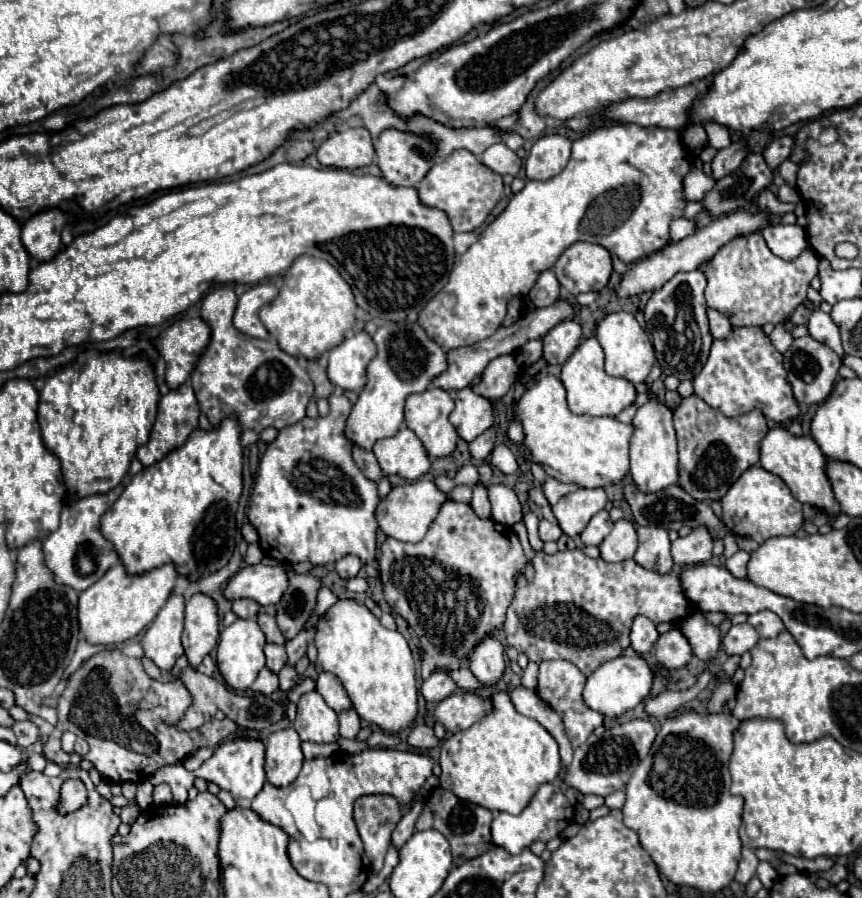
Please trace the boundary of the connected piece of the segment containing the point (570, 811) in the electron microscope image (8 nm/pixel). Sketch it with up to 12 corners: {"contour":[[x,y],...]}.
{"contour":[[552,783],[520,815],[496,813],[494,845],[512,855],[558,837],[574,805]]}

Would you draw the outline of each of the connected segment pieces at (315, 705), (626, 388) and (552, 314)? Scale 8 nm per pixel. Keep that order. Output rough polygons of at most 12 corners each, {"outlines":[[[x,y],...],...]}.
{"outlines":[[[316,691],[298,701],[302,741],[340,739],[338,715]],[[594,337],[562,367],[572,413],[616,417],[638,393]],[[566,297],[494,335],[446,353],[440,389],[464,389],[492,359],[574,315]]]}

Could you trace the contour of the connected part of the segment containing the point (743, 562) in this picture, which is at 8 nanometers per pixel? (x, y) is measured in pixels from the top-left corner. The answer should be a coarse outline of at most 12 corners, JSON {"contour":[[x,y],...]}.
{"contour":[[738,551],[726,561],[726,567],[734,577],[746,577],[752,553]]}

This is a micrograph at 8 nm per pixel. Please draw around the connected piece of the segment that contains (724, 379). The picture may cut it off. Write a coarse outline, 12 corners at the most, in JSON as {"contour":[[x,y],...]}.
{"contour":[[762,327],[714,339],[694,393],[726,417],[778,425],[800,405]]}

